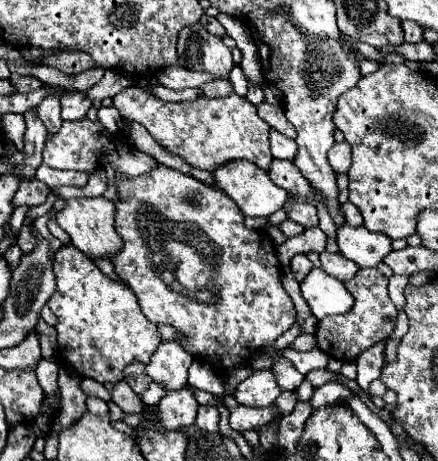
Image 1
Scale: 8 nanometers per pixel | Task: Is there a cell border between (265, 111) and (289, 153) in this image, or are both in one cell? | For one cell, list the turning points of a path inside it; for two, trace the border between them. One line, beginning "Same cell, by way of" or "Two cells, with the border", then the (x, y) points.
Two cells, with the border (271, 127), (275, 128), (276, 130), (279, 130), (282, 134), (284, 134), (284, 136), (287, 136), (291, 139), (295, 139)

